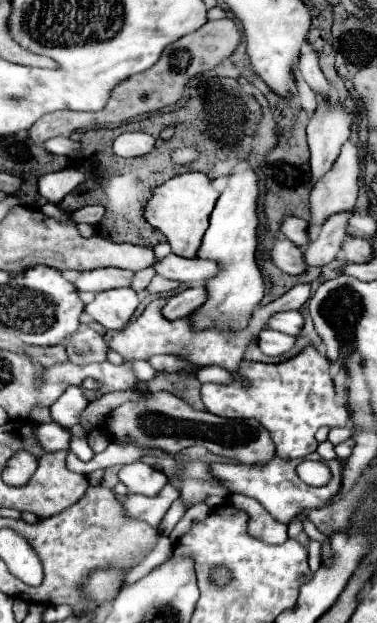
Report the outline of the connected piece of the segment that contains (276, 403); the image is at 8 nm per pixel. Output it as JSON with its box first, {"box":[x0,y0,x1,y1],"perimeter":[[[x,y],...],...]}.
{"box":[202,345,350,459],"perimeter":[[[308,345],[300,355],[284,363],[242,363],[234,381],[228,385],[204,383],[202,403],[212,415],[228,419],[258,419],[270,433],[276,455],[298,459],[316,451],[314,433],[320,427],[350,425],[350,409],[338,405],[336,387],[330,379],[330,359],[314,345]]]}

